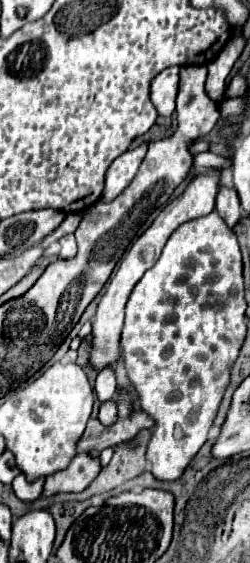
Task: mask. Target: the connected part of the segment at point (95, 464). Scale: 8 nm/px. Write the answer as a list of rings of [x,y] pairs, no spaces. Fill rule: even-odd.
[[[88,452],[76,454],[72,462],[64,468],[58,470],[56,474],[50,474],[44,484],[44,496],[52,496],[58,492],[82,492],[102,470],[100,458],[92,456]]]

